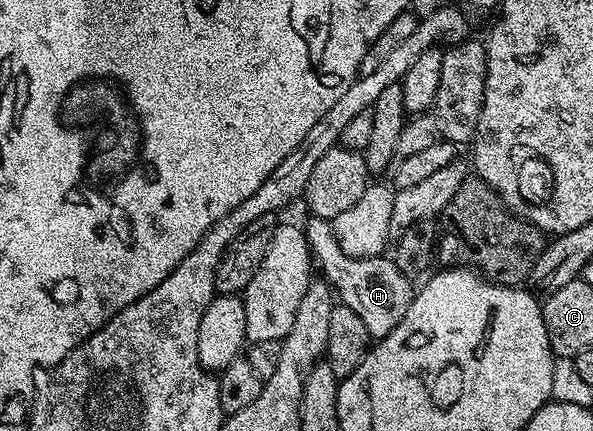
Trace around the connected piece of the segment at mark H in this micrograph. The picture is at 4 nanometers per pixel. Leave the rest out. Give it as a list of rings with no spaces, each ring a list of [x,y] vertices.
[[[309,218],[309,223],[303,224],[304,236],[308,238],[308,247],[313,253],[315,262],[324,272],[323,278],[329,287],[334,289],[334,295],[343,306],[354,309],[366,325],[369,336],[379,341],[387,337],[406,317],[406,309],[410,309],[414,287],[413,280],[404,275],[398,269],[395,261],[388,257],[377,257],[375,259],[355,259],[342,249],[336,240],[336,234],[332,231],[329,220]]]

